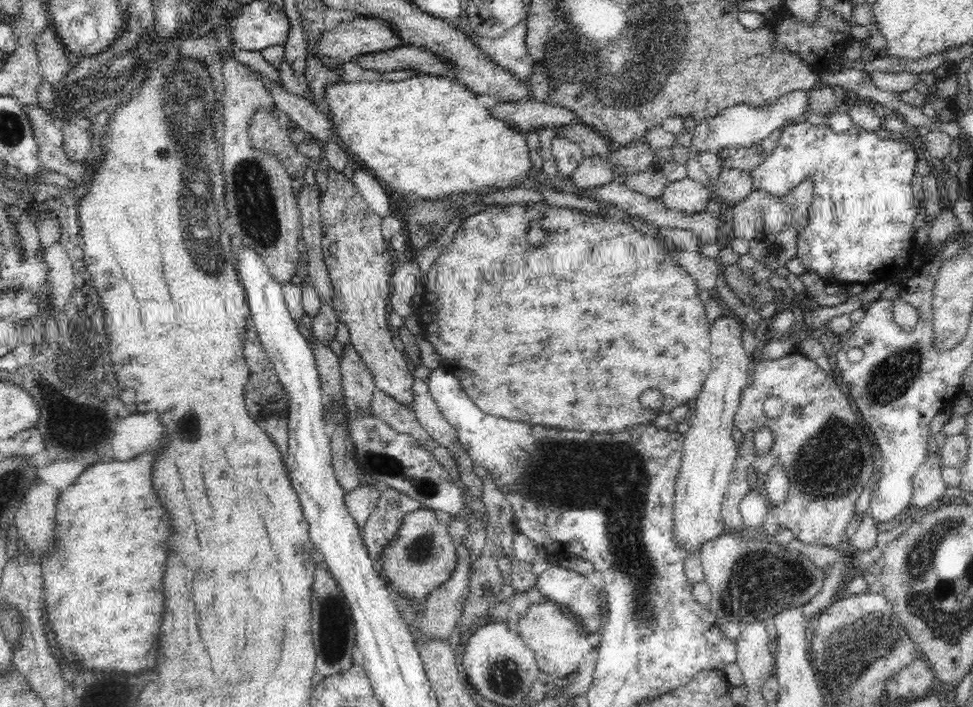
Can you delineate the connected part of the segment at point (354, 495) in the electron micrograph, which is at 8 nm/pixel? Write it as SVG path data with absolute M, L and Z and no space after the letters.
M361 484L352 492L345 494L344 500L347 509L350 511L350 516L356 521L358 528L360 528L360 532L369 514L374 510L383 489L384 485L364 486Z

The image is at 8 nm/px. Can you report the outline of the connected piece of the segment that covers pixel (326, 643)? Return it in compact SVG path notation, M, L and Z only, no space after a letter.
M317 557L314 571L314 584L311 588L311 633L317 651L317 673L324 676L336 676L338 672L348 670L353 663L353 649L356 646L356 631L353 612L348 601L342 595L342 589L320 558Z

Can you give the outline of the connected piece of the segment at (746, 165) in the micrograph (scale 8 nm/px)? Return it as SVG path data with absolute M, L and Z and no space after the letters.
M782 128L774 130L770 136L750 146L750 148L725 148L719 152L721 166L726 169L737 169L750 173L774 152L779 141Z

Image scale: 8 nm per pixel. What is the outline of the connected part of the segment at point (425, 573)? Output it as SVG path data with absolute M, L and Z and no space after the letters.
M423 506L404 515L395 537L383 548L375 564L391 590L411 600L425 600L432 590L450 578L458 564L458 553L448 525L438 520L435 511Z

